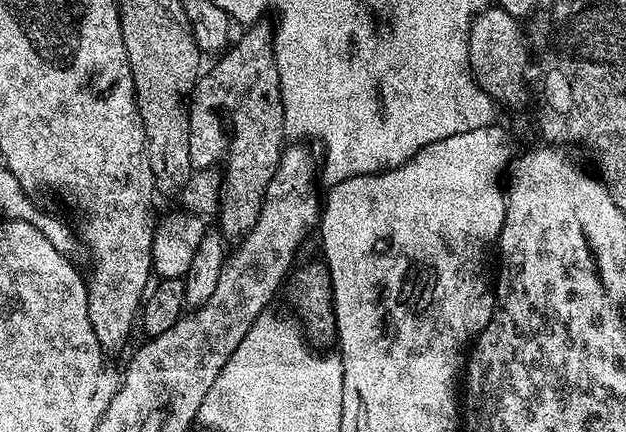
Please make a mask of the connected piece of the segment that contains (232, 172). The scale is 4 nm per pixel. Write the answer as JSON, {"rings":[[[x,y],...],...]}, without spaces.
{"rings":[[[260,20],[248,25],[230,49],[214,59],[215,67],[196,82],[189,103],[189,160],[197,170],[209,170],[223,162],[217,230],[231,244],[242,242],[253,224],[257,224],[267,185],[273,180],[279,156],[285,149],[273,30],[265,23]]]}

